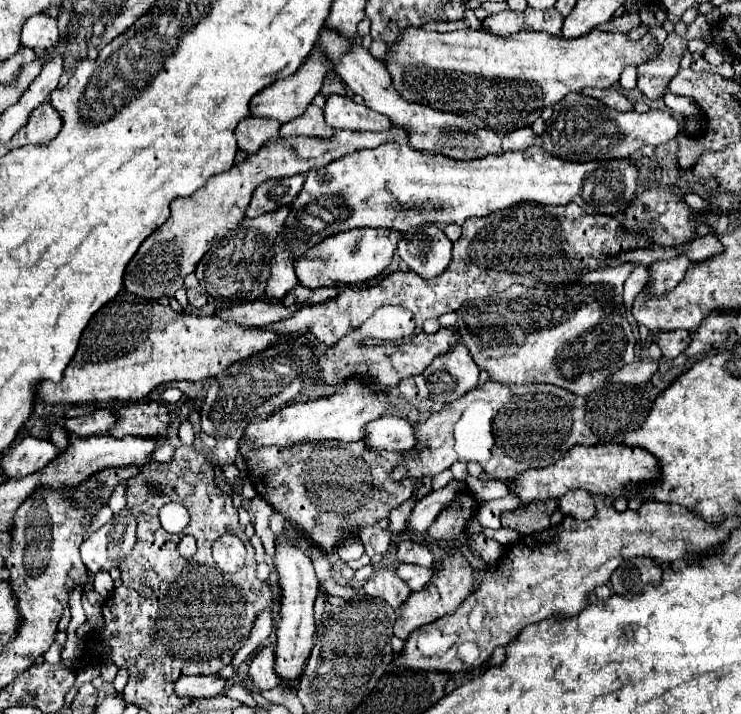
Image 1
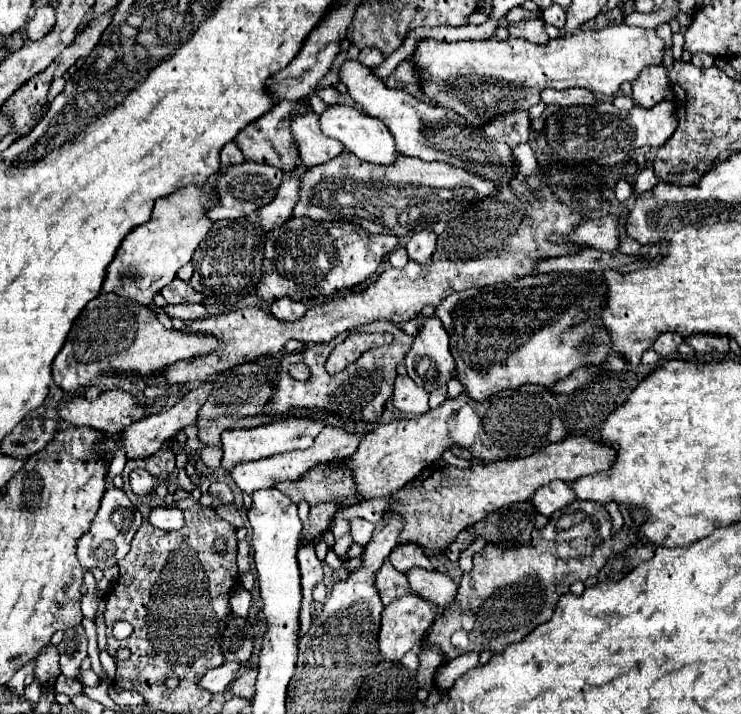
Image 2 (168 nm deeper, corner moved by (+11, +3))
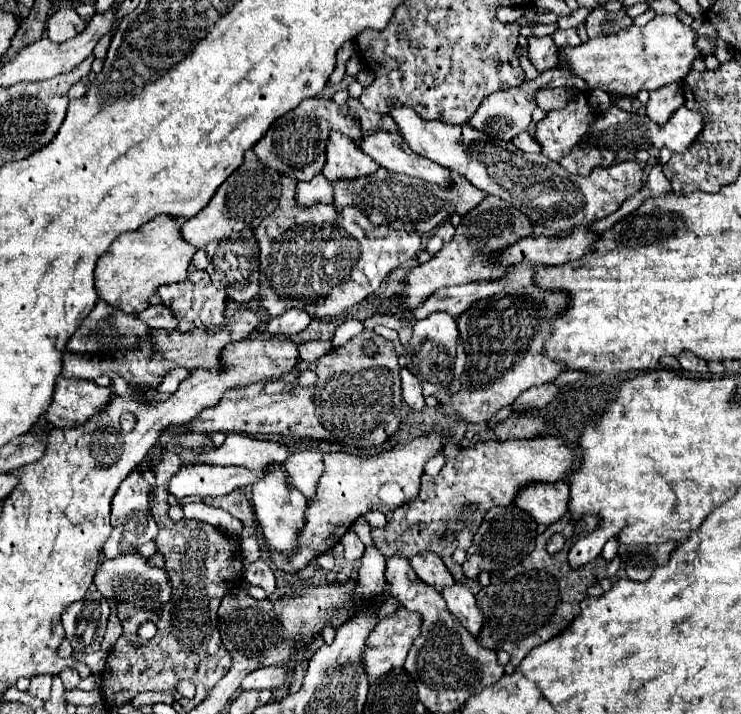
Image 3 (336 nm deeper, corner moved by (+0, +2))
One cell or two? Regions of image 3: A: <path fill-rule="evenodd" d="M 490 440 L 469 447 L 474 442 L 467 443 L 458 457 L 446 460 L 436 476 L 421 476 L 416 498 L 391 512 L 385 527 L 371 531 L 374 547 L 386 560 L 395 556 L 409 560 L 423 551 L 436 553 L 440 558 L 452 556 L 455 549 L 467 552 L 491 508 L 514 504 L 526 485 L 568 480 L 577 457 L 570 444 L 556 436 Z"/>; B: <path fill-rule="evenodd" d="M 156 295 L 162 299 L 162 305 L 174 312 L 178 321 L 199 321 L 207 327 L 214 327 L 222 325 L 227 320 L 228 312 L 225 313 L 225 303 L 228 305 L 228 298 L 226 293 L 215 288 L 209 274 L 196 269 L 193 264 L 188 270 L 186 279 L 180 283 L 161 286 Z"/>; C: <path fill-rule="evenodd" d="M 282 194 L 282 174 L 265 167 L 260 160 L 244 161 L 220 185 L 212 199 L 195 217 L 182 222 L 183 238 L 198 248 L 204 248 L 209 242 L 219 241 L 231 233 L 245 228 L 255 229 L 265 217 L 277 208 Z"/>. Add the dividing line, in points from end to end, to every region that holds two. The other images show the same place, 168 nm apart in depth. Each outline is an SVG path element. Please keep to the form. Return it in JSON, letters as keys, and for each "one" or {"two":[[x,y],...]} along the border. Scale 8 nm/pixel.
{"A":"one","B":"one","C":"one"}

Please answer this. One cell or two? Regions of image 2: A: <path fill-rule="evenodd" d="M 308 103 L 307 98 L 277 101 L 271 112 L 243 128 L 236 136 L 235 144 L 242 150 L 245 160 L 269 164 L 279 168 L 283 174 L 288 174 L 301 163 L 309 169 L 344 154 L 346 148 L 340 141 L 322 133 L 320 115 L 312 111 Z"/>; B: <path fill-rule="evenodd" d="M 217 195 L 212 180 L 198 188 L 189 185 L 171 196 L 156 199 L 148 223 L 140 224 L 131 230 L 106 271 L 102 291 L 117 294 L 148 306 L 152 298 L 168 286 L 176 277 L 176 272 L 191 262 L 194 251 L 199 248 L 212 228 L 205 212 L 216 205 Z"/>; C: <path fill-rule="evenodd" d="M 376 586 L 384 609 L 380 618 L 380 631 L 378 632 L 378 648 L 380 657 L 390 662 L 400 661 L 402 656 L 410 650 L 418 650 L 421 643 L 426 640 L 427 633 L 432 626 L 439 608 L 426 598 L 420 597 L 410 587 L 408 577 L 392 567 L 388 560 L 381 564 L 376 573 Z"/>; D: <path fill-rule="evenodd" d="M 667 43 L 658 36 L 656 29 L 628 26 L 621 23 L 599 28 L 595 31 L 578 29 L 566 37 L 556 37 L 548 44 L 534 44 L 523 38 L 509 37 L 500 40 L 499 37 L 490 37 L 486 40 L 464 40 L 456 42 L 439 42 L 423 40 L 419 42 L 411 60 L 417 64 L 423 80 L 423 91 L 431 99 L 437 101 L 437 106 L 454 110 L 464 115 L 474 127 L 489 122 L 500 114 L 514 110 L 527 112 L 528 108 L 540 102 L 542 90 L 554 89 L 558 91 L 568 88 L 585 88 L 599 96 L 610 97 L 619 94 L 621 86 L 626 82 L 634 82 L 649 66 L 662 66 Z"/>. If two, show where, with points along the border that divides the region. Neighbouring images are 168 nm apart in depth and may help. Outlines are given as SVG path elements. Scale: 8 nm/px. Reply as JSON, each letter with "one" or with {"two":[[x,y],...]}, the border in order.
{"A":{"two":[[310,110],[297,113],[289,121],[292,138],[296,142],[301,162]]},"B":"one","C":{"two":[[415,594],[401,595],[385,605]]},"D":"one"}

